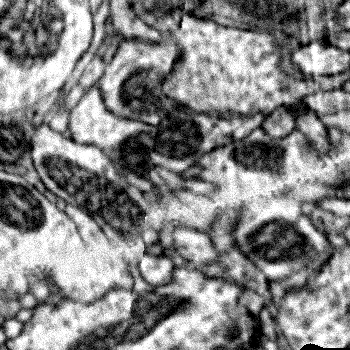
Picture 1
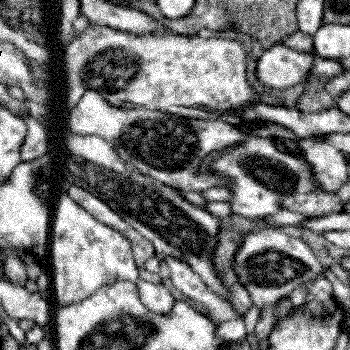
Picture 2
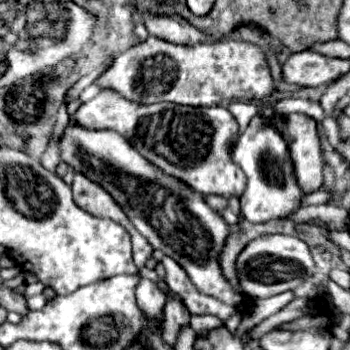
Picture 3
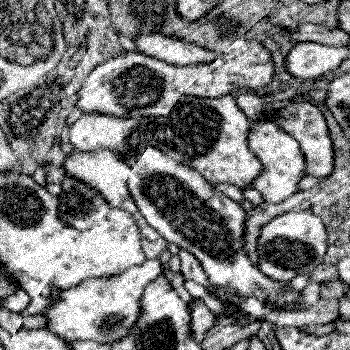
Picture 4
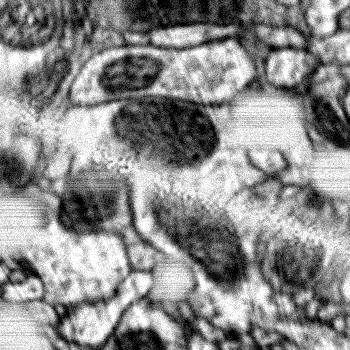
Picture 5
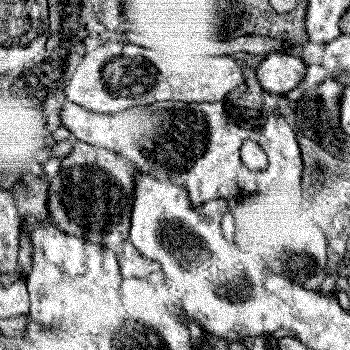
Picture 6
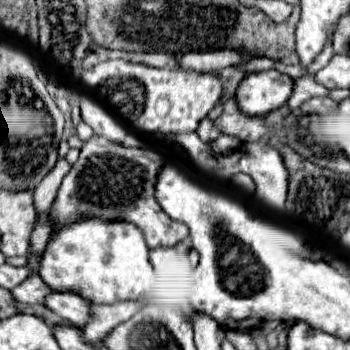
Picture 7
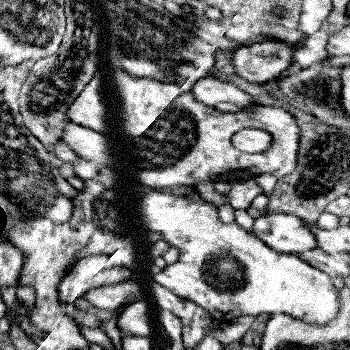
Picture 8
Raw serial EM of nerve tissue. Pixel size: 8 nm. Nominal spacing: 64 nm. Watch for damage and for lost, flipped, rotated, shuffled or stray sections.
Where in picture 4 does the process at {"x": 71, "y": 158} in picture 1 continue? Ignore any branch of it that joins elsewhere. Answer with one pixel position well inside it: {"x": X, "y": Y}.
{"x": 185, "y": 208}

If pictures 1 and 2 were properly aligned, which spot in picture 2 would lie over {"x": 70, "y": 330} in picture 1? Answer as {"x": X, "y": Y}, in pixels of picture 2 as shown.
{"x": 70, "y": 329}

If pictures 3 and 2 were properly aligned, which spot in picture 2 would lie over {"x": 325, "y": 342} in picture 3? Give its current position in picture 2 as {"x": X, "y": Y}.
{"x": 323, "y": 344}

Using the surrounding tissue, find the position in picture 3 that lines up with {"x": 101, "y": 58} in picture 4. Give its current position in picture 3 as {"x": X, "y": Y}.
{"x": 120, "y": 47}

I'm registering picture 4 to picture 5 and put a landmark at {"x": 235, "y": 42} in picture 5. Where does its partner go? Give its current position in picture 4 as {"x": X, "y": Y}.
{"x": 246, "y": 44}

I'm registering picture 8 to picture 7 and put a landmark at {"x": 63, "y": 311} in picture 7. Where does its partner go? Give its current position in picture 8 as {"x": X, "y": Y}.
{"x": 91, "y": 302}

